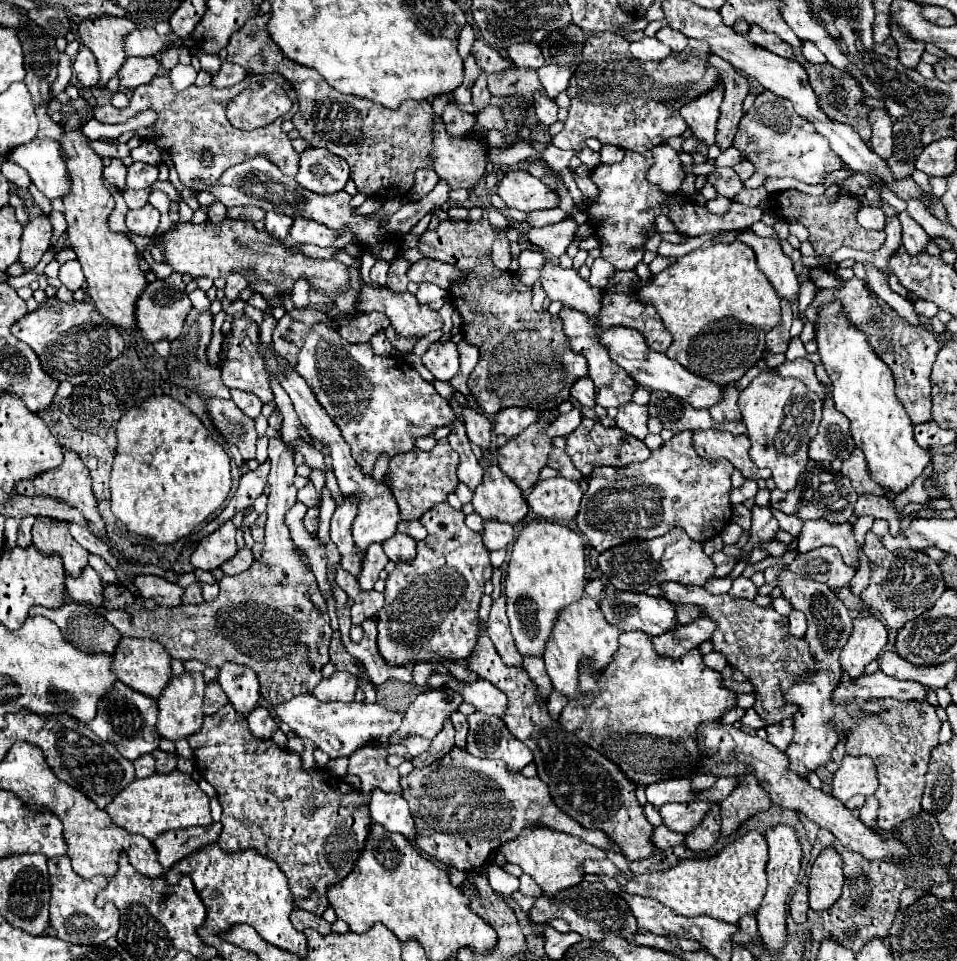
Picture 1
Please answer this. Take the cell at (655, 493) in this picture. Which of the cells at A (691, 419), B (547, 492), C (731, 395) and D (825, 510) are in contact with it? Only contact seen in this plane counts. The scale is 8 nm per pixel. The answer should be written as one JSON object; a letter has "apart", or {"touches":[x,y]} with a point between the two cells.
{"A":{"touches":[683,430]},"B":{"touches":[579,505]},"C":"apart","D":"apart"}

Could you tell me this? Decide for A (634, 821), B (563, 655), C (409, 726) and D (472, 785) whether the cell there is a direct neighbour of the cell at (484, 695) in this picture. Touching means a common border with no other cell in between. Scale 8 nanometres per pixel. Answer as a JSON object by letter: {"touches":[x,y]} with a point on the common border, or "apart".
{"A":{"touches":[500,690]},"B":"apart","C":{"touches":[455,691]},"D":"apart"}

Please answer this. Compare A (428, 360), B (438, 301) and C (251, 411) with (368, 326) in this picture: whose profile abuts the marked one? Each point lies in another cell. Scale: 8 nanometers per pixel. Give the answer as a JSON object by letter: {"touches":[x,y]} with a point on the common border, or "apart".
{"A":"apart","B":"apart","C":"apart"}

